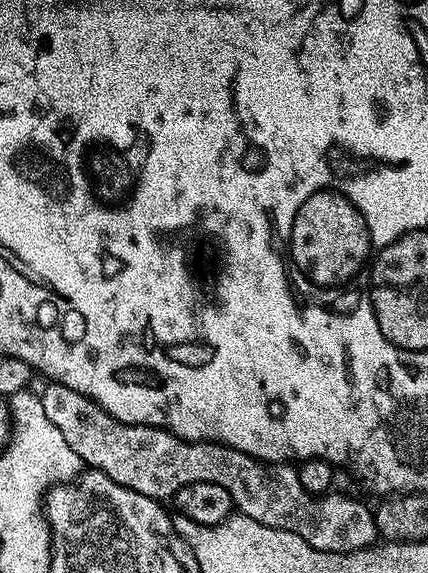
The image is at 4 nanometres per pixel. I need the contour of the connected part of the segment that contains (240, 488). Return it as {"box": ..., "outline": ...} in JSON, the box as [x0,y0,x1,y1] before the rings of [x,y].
{"box":[41,382,377,552],"outline":[[[54,382],[46,386],[48,388],[41,392],[41,399],[49,422],[53,422],[57,430],[61,430],[65,442],[69,442],[69,446],[73,446],[76,454],[85,458],[87,465],[101,469],[106,476],[113,478],[113,482],[128,487],[129,490],[140,492],[161,502],[165,500],[164,496],[174,497],[175,492],[181,490],[181,486],[189,486],[193,482],[213,482],[229,492],[232,505],[242,515],[253,518],[265,526],[273,526],[277,530],[297,534],[317,550],[361,552],[370,549],[376,543],[374,542],[377,540],[375,513],[370,507],[367,509],[361,501],[354,500],[351,496],[326,494],[313,499],[312,495],[302,488],[298,471],[294,467],[284,464],[272,466],[262,460],[255,460],[243,452],[226,448],[224,444],[183,440],[166,428],[150,428],[147,424],[126,424],[113,418],[105,410],[101,410],[101,406],[97,406],[89,398],[77,394],[77,390],[69,390],[69,386]]]}

